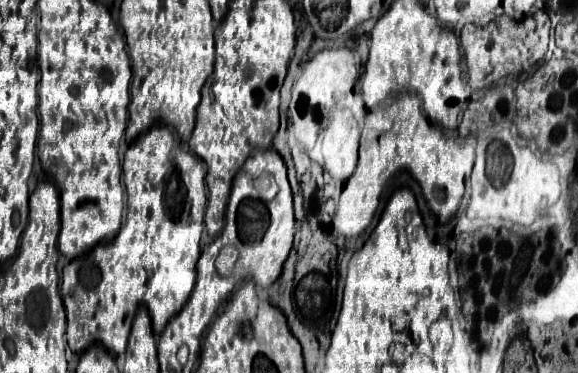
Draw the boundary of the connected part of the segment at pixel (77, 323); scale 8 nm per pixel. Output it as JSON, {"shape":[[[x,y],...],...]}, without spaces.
{"shape":[[[154,125],[128,145],[122,165],[122,181],[126,189],[126,215],[122,227],[112,241],[88,249],[86,253],[68,261],[62,269],[60,293],[68,317],[66,339],[72,351],[84,351],[98,341],[108,351],[118,355],[126,349],[130,325],[140,305],[150,311],[154,331],[160,333],[172,315],[178,313],[178,309],[186,303],[196,283],[196,261],[200,257],[200,237],[204,231],[204,177],[206,167],[202,159],[188,151],[166,125]]]}

